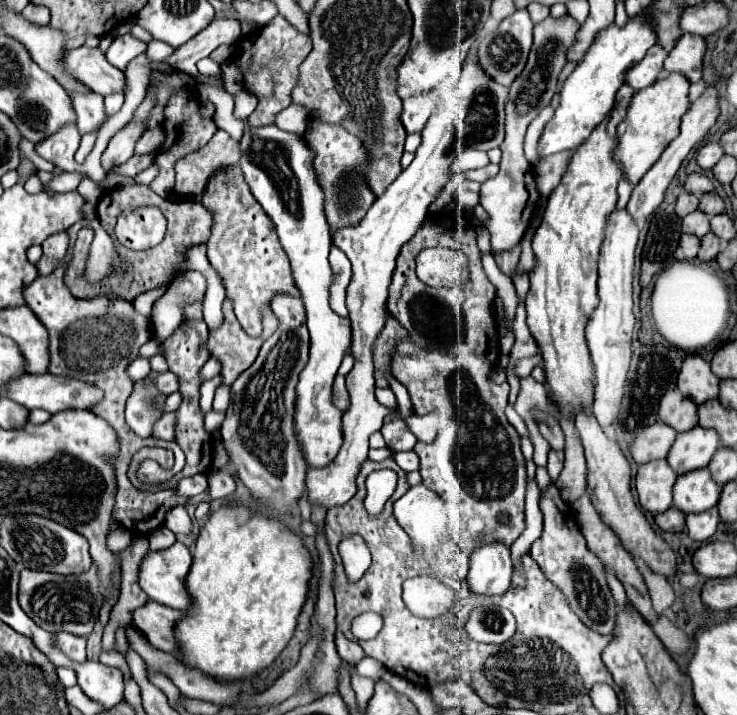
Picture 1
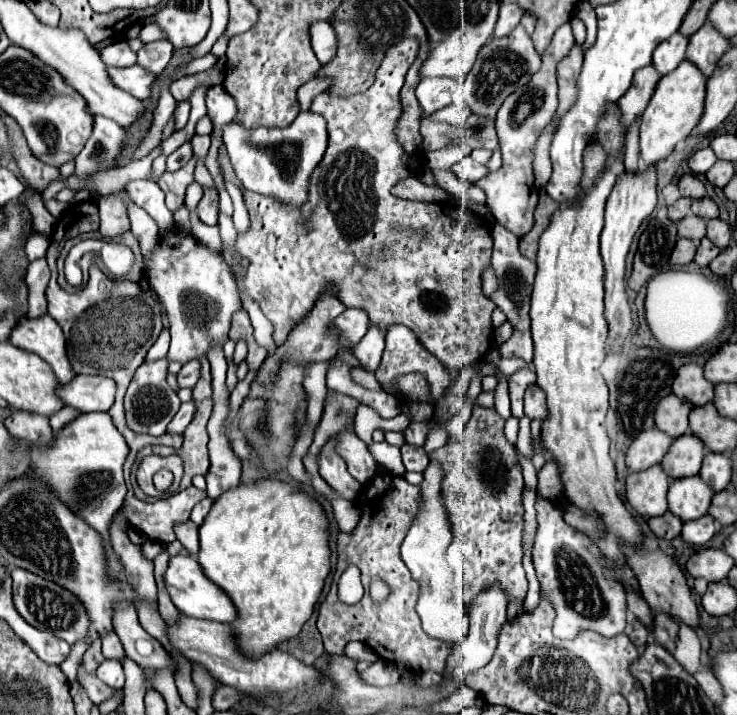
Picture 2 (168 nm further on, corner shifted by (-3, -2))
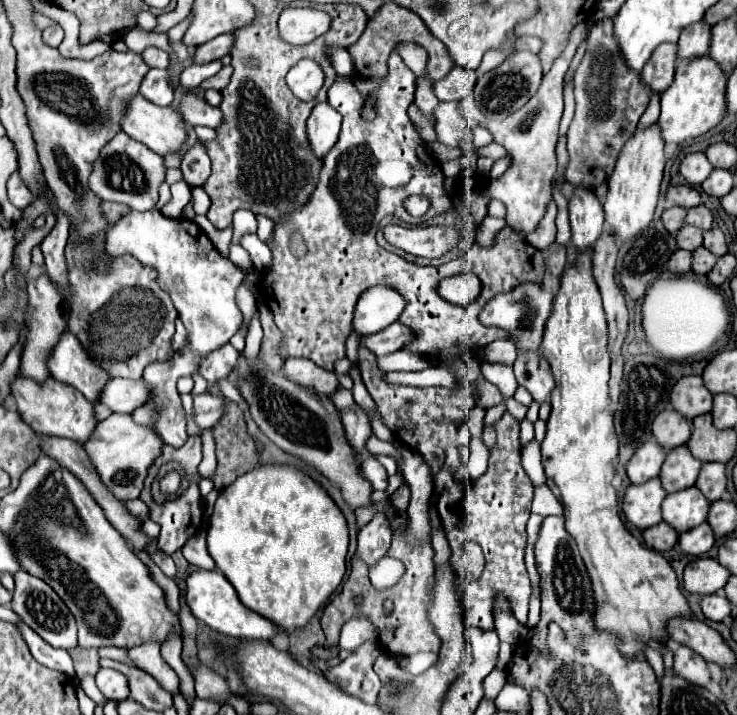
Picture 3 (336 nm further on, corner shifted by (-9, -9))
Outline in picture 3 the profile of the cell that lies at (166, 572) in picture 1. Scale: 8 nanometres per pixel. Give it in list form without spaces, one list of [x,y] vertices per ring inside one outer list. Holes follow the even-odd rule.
[[[219,570],[191,572],[185,580],[185,602],[197,620],[201,620],[211,630],[225,634],[225,636],[249,638],[249,640],[271,640],[279,632],[279,628],[273,622],[265,620],[263,616],[255,614],[253,610],[249,610],[241,604],[235,588],[225,580],[225,576]]]

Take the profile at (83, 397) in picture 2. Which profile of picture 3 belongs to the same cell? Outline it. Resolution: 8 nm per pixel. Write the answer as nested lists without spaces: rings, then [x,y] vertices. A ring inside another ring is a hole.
[[[113,378],[103,386],[97,404],[105,404],[107,408],[111,408],[111,412],[131,414],[135,408],[147,402],[147,398],[149,390],[143,384],[143,380],[131,382],[123,378]]]

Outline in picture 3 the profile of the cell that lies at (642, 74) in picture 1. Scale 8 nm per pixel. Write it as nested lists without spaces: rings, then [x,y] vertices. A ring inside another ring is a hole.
[[[703,20],[695,22],[695,26],[687,26],[677,42],[677,60],[705,56],[709,50],[711,26],[703,26]]]

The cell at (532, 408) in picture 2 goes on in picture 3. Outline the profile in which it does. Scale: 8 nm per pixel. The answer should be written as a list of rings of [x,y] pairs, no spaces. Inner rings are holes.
[[[519,354],[513,368],[517,382],[531,392],[537,404],[549,400],[555,388],[555,380],[551,376],[547,360],[541,354]]]

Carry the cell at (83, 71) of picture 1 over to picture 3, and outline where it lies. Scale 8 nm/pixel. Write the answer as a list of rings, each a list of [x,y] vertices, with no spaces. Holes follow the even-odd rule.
[[[149,70],[141,82],[139,94],[157,106],[169,106],[173,100],[173,88],[167,70]]]

